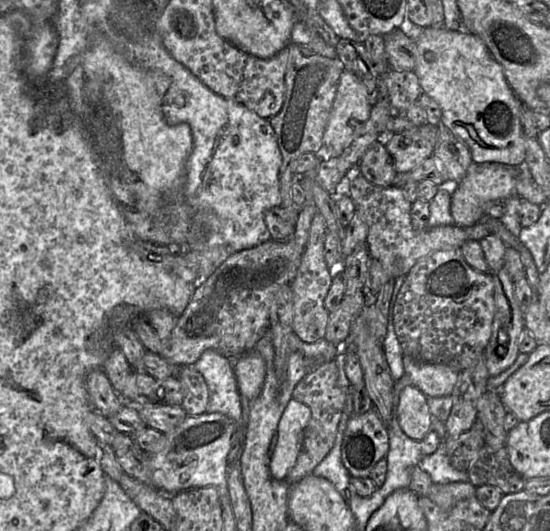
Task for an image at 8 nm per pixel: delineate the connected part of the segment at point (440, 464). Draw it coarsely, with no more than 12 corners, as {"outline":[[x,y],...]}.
{"outline":[[445,440],[422,457],[434,484],[467,482],[468,472],[450,464]]}

